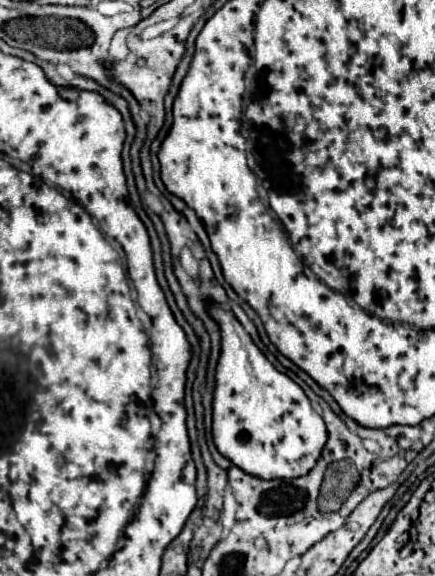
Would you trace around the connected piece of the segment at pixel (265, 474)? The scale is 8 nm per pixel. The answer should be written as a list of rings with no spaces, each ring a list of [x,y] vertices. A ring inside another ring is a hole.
[[[209,304],[207,312],[219,324],[221,332],[221,354],[217,360],[215,392],[213,392],[213,442],[217,450],[243,472],[263,480],[305,476],[317,464],[321,450],[327,442],[327,428],[323,418],[313,410],[301,386],[295,384],[283,372],[279,372],[265,358],[265,354],[255,346],[255,342],[251,340],[251,336],[245,332],[245,328],[233,316],[231,310],[225,310],[219,304]]]

